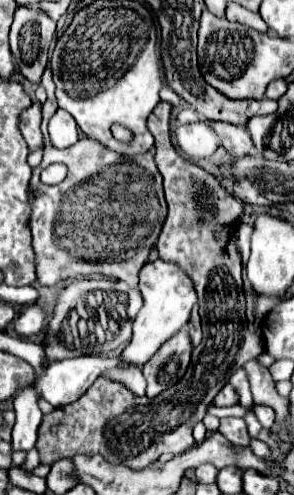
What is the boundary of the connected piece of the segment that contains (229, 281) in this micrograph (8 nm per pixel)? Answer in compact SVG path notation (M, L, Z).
M161 101L147 121L149 131L155 137L155 163L163 175L169 205L167 219L157 239L157 249L163 261L181 265L195 285L203 343L193 351L183 379L155 399L145 395L135 397L121 383L97 379L77 401L43 415L35 447L41 463L45 465L53 465L63 457L73 457L79 453L99 453L109 463L121 463L129 469L143 469L157 461L163 453L181 455L195 445L191 431L195 423L205 417L215 395L229 383L229 377L241 365L245 365L245 361L251 361L263 353L261 335L247 329L245 297L241 287L243 267L235 245L235 231L229 229L229 223L235 225L237 217L241 217L243 205L211 173L179 157L169 137L169 113L171 105Z

